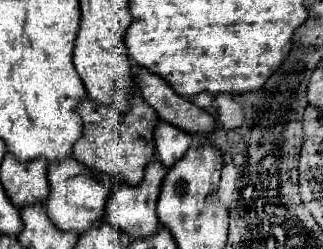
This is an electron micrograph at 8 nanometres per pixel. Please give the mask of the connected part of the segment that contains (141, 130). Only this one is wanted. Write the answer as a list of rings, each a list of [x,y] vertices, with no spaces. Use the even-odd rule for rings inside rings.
[[[138,94],[134,96],[128,114],[116,112],[114,108],[98,106],[90,98],[86,98],[80,106],[80,116],[84,120],[84,136],[74,144],[74,158],[98,174],[108,174],[124,184],[138,186],[144,178],[146,166],[156,154],[154,128],[160,118],[154,108]]]

